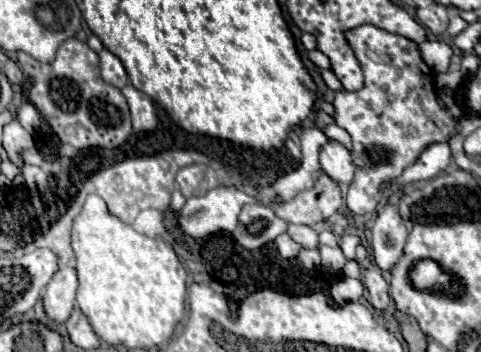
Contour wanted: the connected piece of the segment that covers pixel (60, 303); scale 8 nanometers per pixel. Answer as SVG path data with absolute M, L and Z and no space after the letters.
M72 266L58 270L44 292L44 312L54 322L66 322L76 302L78 278Z

